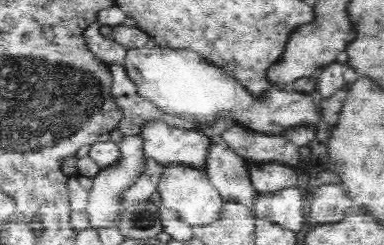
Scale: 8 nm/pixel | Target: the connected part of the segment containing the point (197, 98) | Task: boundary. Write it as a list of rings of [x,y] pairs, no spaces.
[[[156,45],[154,48],[142,46],[132,50],[127,50],[125,61],[122,64],[128,77],[136,84],[137,92],[144,98],[156,104],[160,110],[183,116],[194,123],[212,123],[216,119],[231,119],[246,128],[252,129],[257,133],[268,135],[284,135],[286,129],[298,127],[300,124],[312,124],[316,127],[317,123],[323,119],[319,105],[313,102],[311,94],[297,93],[290,89],[278,90],[274,85],[266,90],[262,95],[252,94],[234,77],[226,75],[224,69],[208,63],[204,57],[200,57],[196,51],[190,49],[172,49]]]

